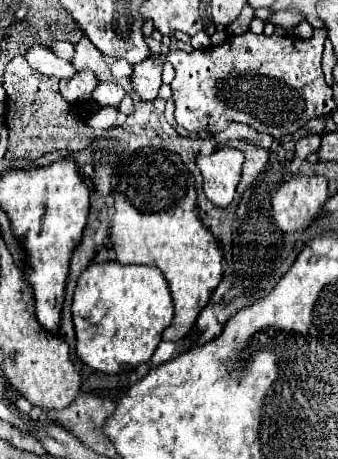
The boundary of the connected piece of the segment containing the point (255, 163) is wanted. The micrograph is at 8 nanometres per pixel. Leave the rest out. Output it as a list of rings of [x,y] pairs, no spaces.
[[[235,142],[235,144],[229,144],[233,148],[239,148],[243,154],[245,154],[245,164],[243,164],[243,176],[241,176],[241,182],[239,182],[239,188],[237,192],[243,194],[245,188],[259,176],[259,172],[265,168],[267,160],[269,160],[269,150],[265,148],[259,148],[255,144],[249,144],[249,142]]]

